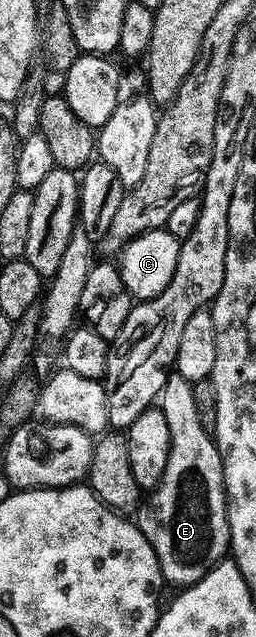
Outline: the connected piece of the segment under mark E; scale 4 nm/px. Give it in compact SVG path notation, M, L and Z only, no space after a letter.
M172 372L167 375L157 406L165 412L165 421L169 424L169 460L161 480L146 495L137 511L137 525L157 556L164 583L171 585L172 582L175 588L182 588L192 586L205 576L205 572L229 550L231 533L227 519L227 490L223 487L223 455L219 453L212 431L201 428L197 400L193 398L193 383L185 380L183 374Z

